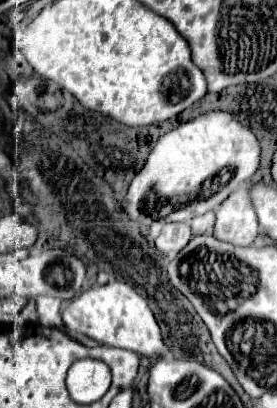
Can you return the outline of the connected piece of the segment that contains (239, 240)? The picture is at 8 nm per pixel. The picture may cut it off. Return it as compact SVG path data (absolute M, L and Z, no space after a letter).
M246 189L234 191L226 201L218 205L214 225L216 239L248 247L256 239L258 231L258 219L254 215L254 207L250 207L250 197Z

